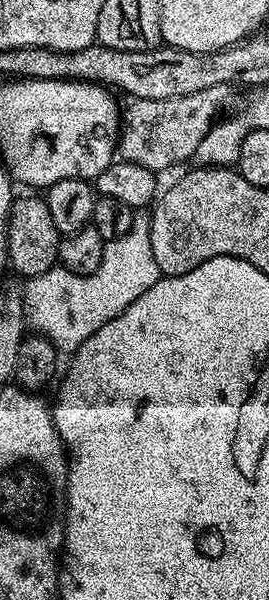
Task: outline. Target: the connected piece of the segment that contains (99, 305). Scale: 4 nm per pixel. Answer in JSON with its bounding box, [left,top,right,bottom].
[23,218,161,354]

